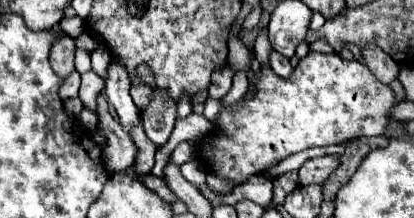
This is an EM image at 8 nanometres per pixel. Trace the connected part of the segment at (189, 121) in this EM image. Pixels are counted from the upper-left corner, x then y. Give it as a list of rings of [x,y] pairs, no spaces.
[[[188,114],[186,118],[182,118],[182,120],[176,120],[176,126],[174,126],[174,130],[172,130],[172,136],[168,138],[168,142],[164,144],[164,146],[160,146],[160,150],[156,152],[156,164],[154,164],[154,168],[152,168],[152,174],[154,176],[158,176],[158,178],[162,178],[162,170],[164,170],[164,166],[166,166],[166,158],[170,156],[170,152],[180,144],[180,142],[190,142],[190,140],[194,140],[194,138],[198,138],[198,136],[204,136],[204,134],[208,134],[210,130],[208,130],[208,126],[210,126],[210,122],[202,116],[202,114]]]

